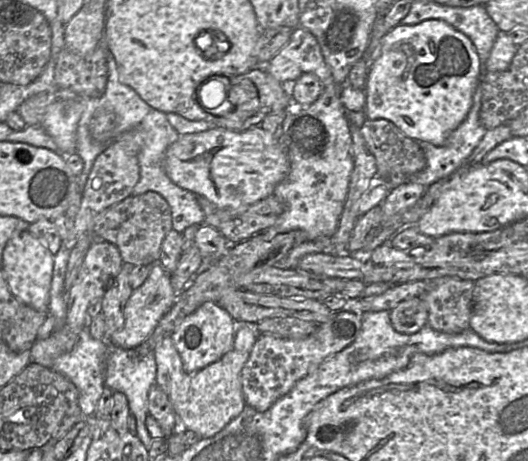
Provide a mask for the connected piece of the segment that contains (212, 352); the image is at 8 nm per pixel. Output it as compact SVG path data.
M208 301L199 306L193 313L186 316L171 334L174 343L188 373L195 373L209 364L218 361L229 352L234 345L237 323L221 306Z

